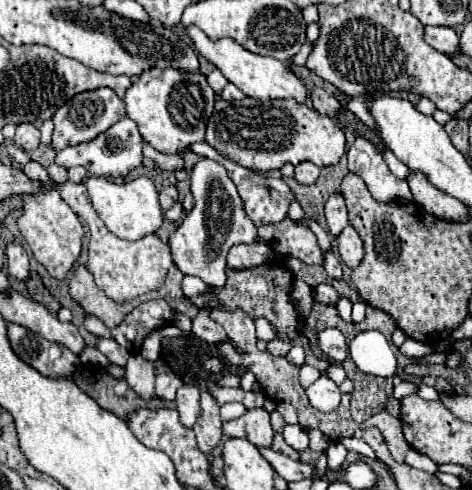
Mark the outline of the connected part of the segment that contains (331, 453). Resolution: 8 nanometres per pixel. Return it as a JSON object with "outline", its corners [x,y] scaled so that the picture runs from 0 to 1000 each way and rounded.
{"outline":[[[701,904],[697,916],[693,916],[693,937],[697,937],[697,957],[718,957],[731,941],[731,929],[735,929],[735,916],[722,908],[722,904]]]}

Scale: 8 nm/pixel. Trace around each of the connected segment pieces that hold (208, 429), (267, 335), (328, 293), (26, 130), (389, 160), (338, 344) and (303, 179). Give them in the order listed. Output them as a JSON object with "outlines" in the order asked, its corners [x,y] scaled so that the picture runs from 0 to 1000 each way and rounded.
{"outlines":[[[[439,798],[426,802],[426,847],[417,851],[417,863],[409,867],[409,880],[417,888],[417,908],[430,924],[447,924],[472,892],[464,827]]],[[[544,651],[544,655],[540,655],[540,663],[544,663],[544,692],[574,696],[574,692],[583,688],[583,676],[578,676],[578,667],[570,663],[570,655],[566,655],[566,651]]],[[[684,578],[684,582],[676,582],[676,586],[667,586],[667,590],[663,590],[663,606],[667,606],[667,614],[676,614],[676,618],[710,622],[710,618],[714,618],[714,610],[718,610],[718,598],[710,594],[710,586],[706,586],[706,582]]],[[[44,251],[36,255],[36,271],[32,271],[32,292],[40,300],[49,300],[53,308],[70,308],[83,296],[83,263],[70,251]]],[[[811,300],[811,324],[816,324],[816,333],[824,337],[824,345],[828,345],[828,353],[833,353],[837,361],[858,365],[858,361],[867,357],[867,345],[833,316],[833,308],[824,308],[824,300]]],[[[689,671],[676,680],[676,708],[710,741],[727,741],[735,729],[735,696],[718,671]]],[[[642,329],[642,333],[633,333],[633,337],[625,341],[625,365],[629,365],[638,378],[659,378],[659,373],[672,369],[676,349],[680,349],[680,345],[676,345],[667,333]]]]}

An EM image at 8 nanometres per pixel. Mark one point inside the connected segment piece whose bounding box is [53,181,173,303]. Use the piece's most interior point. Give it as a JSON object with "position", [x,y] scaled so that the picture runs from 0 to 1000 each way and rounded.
{"position":[261,549]}

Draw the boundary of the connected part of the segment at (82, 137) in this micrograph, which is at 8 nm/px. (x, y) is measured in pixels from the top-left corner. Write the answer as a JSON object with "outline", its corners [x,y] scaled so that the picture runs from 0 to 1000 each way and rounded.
{"outline":[[[210,178],[210,182],[197,182],[197,186],[163,190],[133,218],[125,218],[121,231],[112,235],[117,267],[112,267],[112,292],[108,292],[108,300],[121,304],[121,308],[129,308],[129,304],[146,300],[146,296],[163,296],[172,288],[193,288],[210,271],[227,267],[235,255],[244,255],[248,247],[256,247],[261,239],[265,239],[265,210],[261,210],[261,202],[248,198],[248,190],[239,182]]]}

